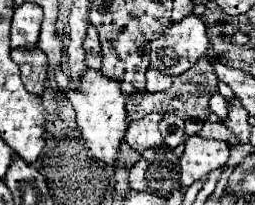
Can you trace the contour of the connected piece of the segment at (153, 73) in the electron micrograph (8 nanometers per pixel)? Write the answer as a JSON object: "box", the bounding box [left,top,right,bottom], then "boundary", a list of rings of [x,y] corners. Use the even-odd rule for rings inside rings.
{"box":[146,67,172,93],"boundary":[[[148,67],[148,71],[146,71],[146,89],[148,91],[152,91],[152,93],[166,91],[166,89],[170,89],[170,85],[172,85],[172,77],[160,73],[154,67]]]}

